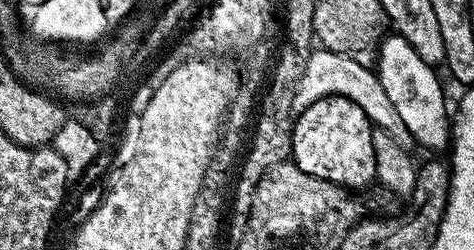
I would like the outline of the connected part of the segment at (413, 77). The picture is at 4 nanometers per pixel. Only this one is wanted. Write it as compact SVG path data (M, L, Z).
M391 32L379 43L377 73L381 88L385 88L385 96L393 100L393 108L397 108L397 116L401 116L412 139L416 143L419 141L427 150L446 151L451 140L452 119L449 110L447 114L447 98L443 95L443 86L435 75L436 67L425 64L425 60L413 52L413 48L402 36Z

